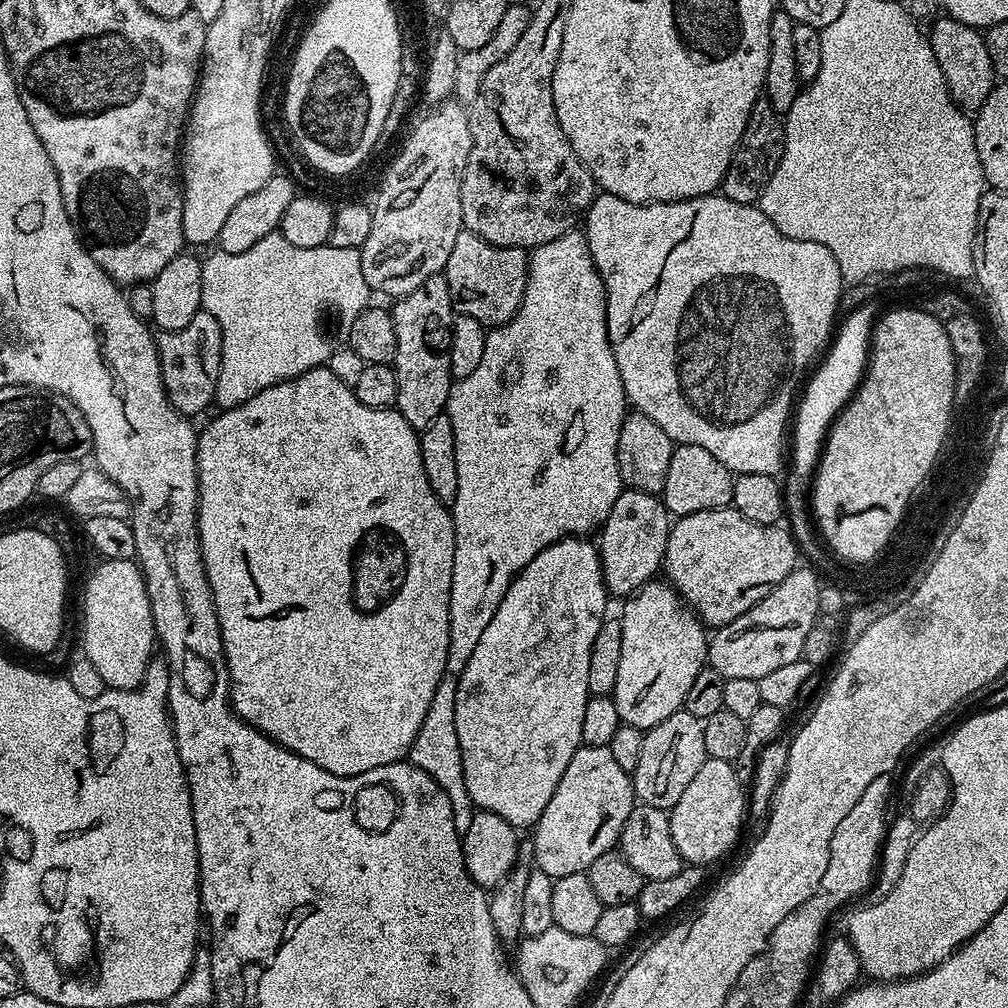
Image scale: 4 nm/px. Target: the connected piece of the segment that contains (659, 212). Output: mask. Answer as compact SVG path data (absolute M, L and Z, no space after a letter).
M600 192L588 207L582 231L588 237L594 266L604 283L608 337L629 405L635 411L646 414L646 418L658 422L658 426L662 426L662 430L666 430L666 434L676 444L702 446L702 450L710 450L710 454L714 454L714 458L718 458L718 462L722 462L722 466L726 466L733 474L770 474L779 477L780 467L784 468L786 464L784 431L789 431L790 417L794 412L792 395L796 387L797 392L801 387L800 375L807 370L816 351L829 343L838 320L836 312L841 307L841 292L846 287L832 251L818 242L795 240L782 234L782 230L778 230L778 226L766 218L760 207L727 200L722 194L665 204L635 204L609 192Z

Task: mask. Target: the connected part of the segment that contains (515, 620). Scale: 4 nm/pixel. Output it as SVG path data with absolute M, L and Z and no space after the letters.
M566 536L546 546L512 579L498 610L494 610L494 618L490 618L490 626L482 630L482 638L478 638L474 654L470 654L464 664L456 687L454 727L458 729L458 746L462 750L462 774L466 790L477 809L498 814L498 818L506 818L506 822L510 822L510 826L518 830L531 829L538 818L542 818L542 810L546 810L550 798L554 798L554 790L558 790L558 782L562 782L562 774L566 774L570 758L574 758L576 751L582 747L582 717L589 698L586 678L590 674L590 650L594 646L594 638L598 638L598 630L609 615L608 600L610 601L608 586L604 583L604 565L600 563L599 547L588 540L591 539Z

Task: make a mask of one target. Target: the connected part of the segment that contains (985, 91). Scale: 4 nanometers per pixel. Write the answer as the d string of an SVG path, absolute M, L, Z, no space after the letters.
M951 18L943 19L933 26L932 32L927 33L934 50L934 58L938 66L942 66L946 86L956 105L965 110L979 110L982 102L990 98L992 89L998 83L996 71L990 62L990 50L984 41L985 33Z

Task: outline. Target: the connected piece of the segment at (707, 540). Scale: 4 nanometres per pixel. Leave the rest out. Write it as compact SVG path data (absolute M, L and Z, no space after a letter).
M729 506L679 517L668 531L662 572L667 583L680 593L685 604L709 629L715 630L734 622L734 618L746 614L746 610L762 602L762 598L766 598L766 594L770 594L770 590L778 586L778 582L782 582L786 574L798 567L796 556L798 557L797 543L787 527L750 522L750 518L742 518L736 508Z

